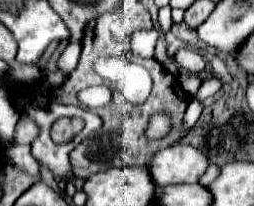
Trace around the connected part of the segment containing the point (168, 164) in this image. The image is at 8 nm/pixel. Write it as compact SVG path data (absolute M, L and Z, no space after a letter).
M172 144L164 150L160 150L150 166L152 180L158 186L168 184L182 184L182 182L198 182L200 176L206 172L210 164L210 158L202 154L202 150L194 150L190 144Z

